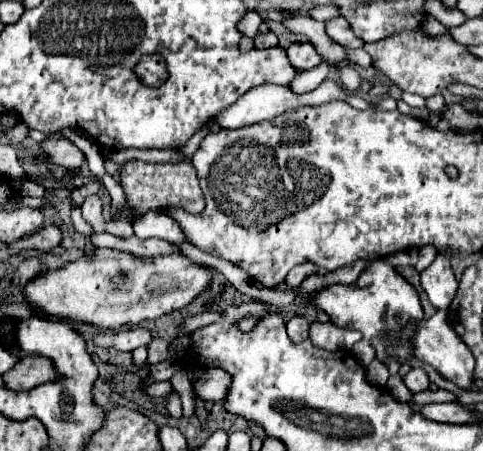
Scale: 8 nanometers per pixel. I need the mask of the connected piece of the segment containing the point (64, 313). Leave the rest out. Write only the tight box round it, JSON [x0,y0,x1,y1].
[24,248,212,330]

